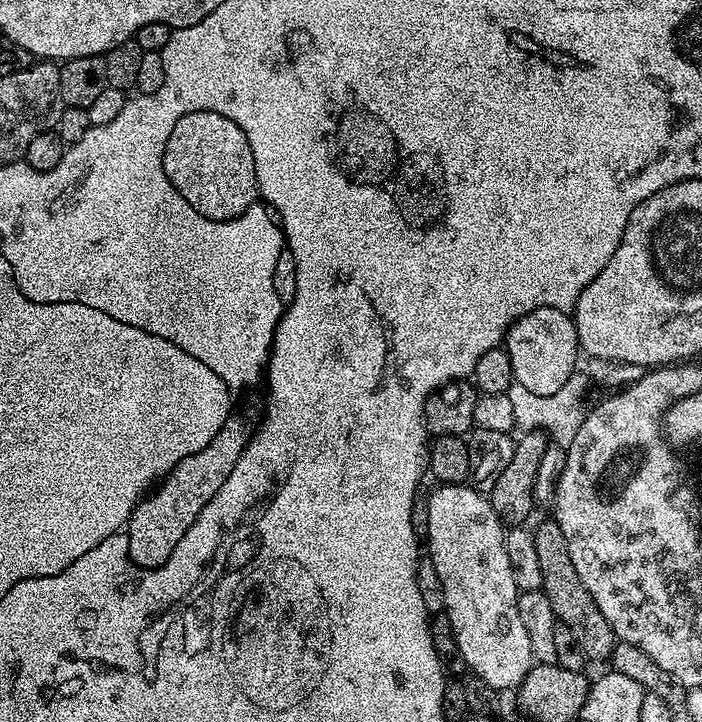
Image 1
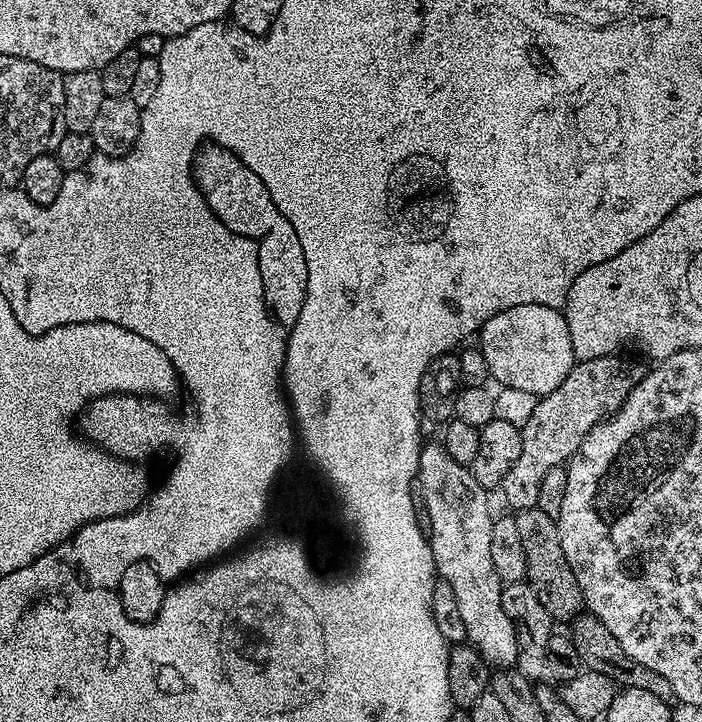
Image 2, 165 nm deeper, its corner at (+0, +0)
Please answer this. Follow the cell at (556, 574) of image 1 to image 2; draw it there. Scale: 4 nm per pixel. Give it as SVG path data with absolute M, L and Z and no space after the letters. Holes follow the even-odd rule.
M522 508L515 513L518 524L518 535L526 554L527 584L538 594L538 602L550 614L553 621L571 622L585 611L584 595L578 586L578 578L574 578L574 570L570 570L570 562L566 562L566 554L562 554L562 538L560 525L550 515L534 508Z

